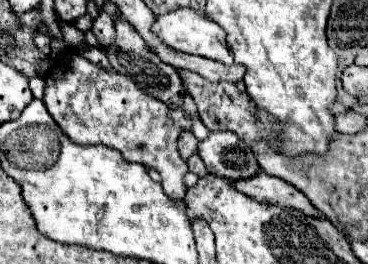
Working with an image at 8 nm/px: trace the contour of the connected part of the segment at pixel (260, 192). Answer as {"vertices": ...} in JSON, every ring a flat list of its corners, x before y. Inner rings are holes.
{"vertices":[[258,173,258,177,250,177,250,181,230,181,240,193,260,201,260,203,268,203,268,205,278,205,278,207,294,207,300,209,306,215,312,217,322,217,322,213,318,213,310,201,290,183,266,175,266,173]]}

